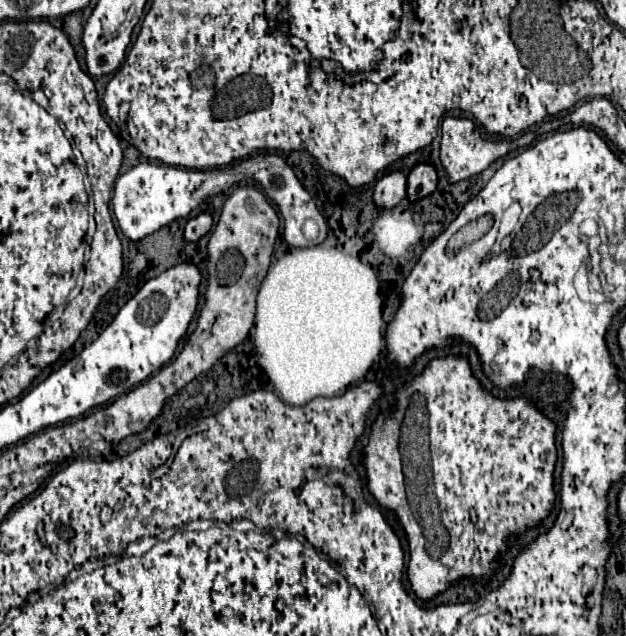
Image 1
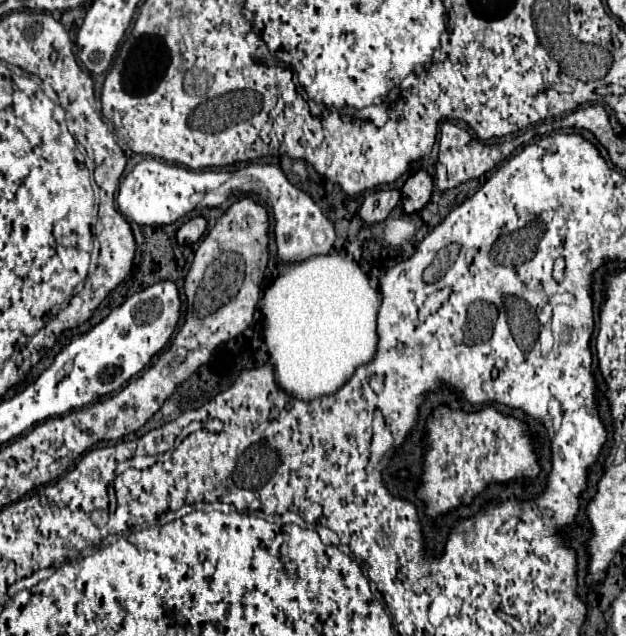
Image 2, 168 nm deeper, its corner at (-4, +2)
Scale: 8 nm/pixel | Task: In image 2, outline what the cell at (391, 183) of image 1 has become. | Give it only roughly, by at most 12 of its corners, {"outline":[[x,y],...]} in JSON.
{"outline":[[398,190],[366,194],[358,216],[366,224],[388,218]]}

